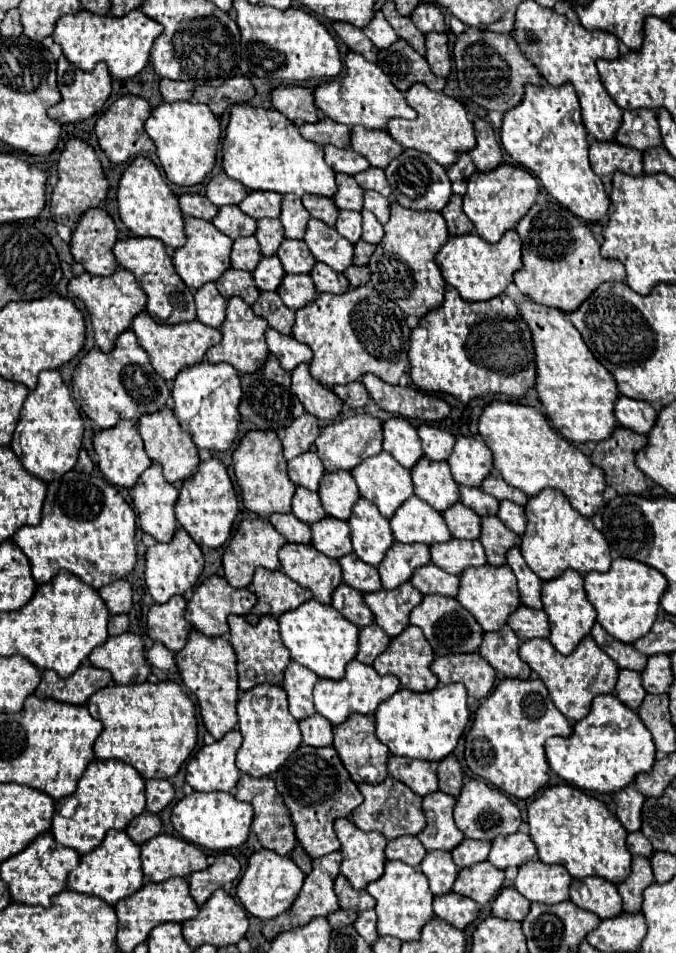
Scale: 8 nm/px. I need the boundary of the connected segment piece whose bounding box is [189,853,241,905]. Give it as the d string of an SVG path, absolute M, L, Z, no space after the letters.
M223 853L215 857L215 863L209 869L193 873L189 877L189 885L197 905L203 905L211 897L211 893L221 889L225 883L233 883L239 877L239 871L241 871L239 861L233 855Z

